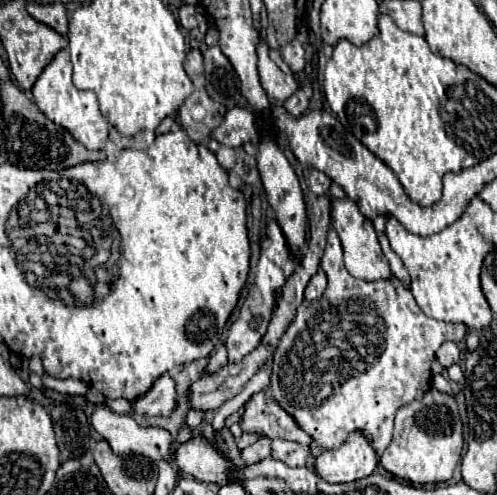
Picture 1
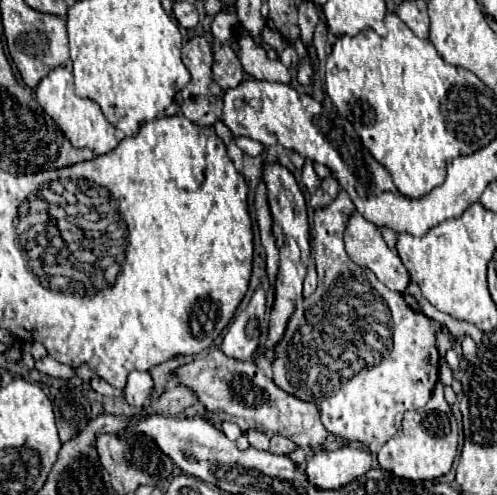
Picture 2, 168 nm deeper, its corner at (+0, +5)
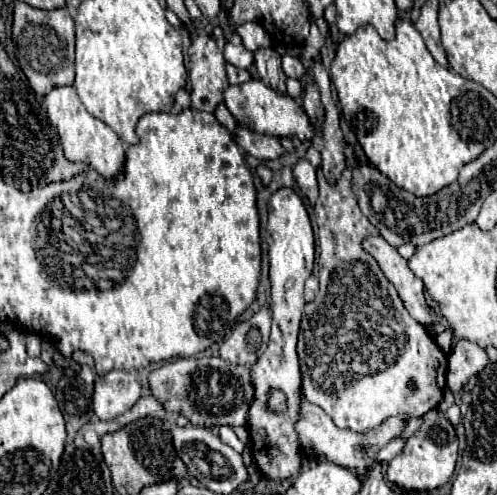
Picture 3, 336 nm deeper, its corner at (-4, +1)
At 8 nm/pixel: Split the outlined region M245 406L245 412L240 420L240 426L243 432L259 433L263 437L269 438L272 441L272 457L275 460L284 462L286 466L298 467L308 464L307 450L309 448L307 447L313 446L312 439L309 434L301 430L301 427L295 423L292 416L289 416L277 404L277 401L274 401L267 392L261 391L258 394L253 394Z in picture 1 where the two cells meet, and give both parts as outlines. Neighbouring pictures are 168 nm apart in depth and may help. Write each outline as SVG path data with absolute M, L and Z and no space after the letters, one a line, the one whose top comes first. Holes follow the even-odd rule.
M267 392L253 394L245 406L245 412L240 420L243 432L259 433L271 441L282 438L307 447L313 446L309 434L301 430L292 416L289 416Z
M275 438L272 441L272 457L289 467L308 464L307 450L307 446L282 438Z

